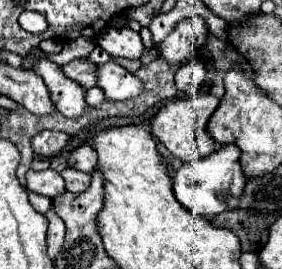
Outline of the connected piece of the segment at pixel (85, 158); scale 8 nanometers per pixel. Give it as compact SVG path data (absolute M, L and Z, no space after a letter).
M82 144L68 156L68 166L82 172L92 172L96 166L96 152L90 144Z

